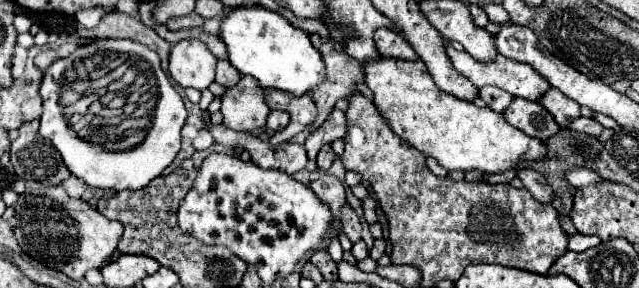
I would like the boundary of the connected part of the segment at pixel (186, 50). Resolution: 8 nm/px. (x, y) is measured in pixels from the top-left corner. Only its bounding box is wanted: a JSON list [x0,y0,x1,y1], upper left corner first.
[169,39,217,89]

